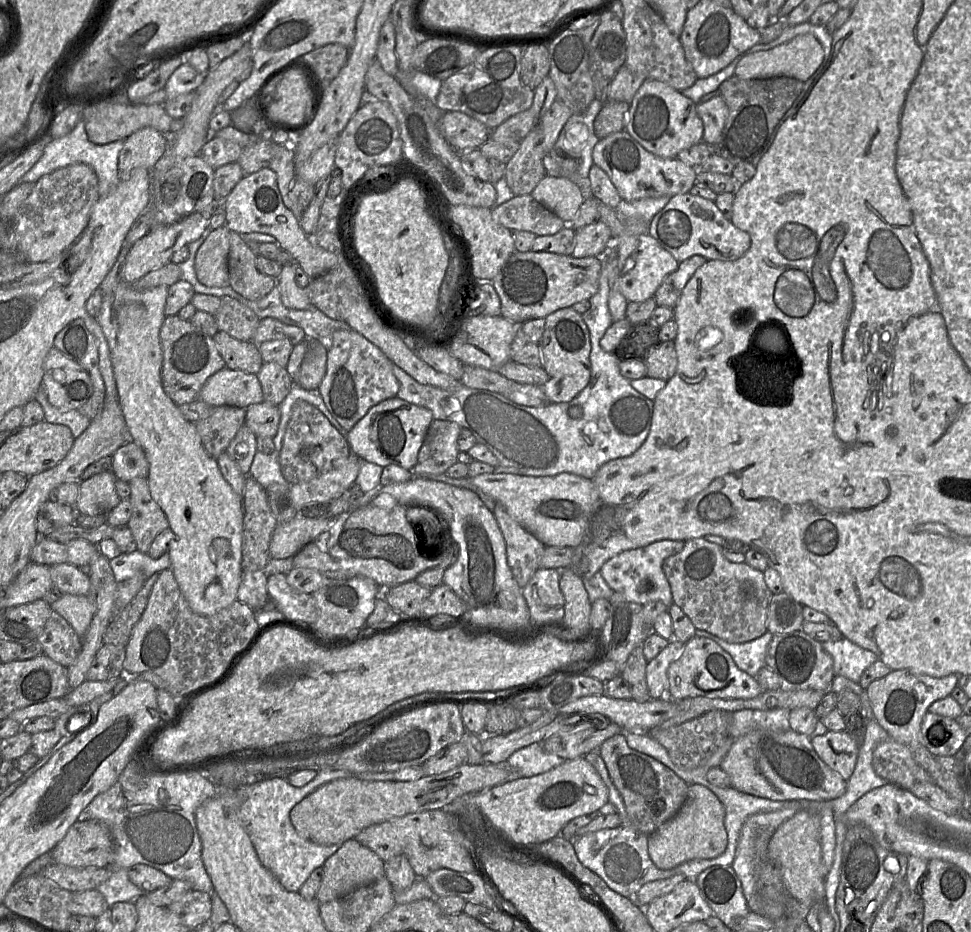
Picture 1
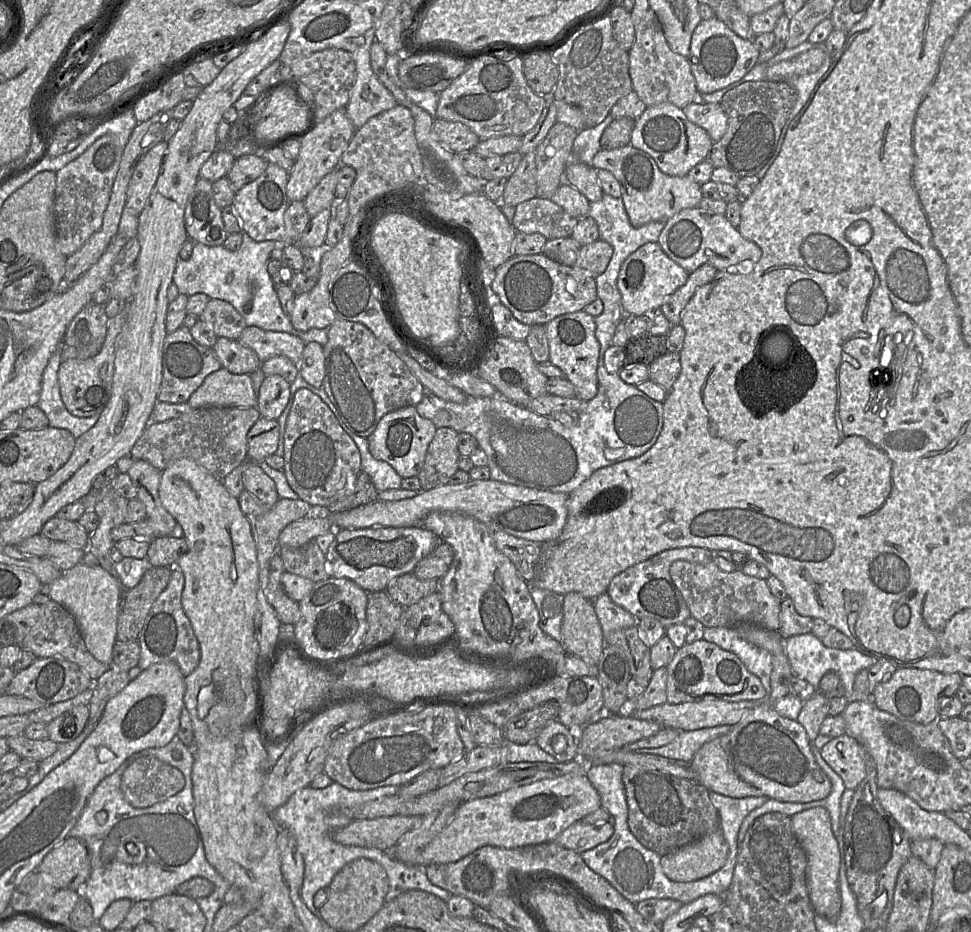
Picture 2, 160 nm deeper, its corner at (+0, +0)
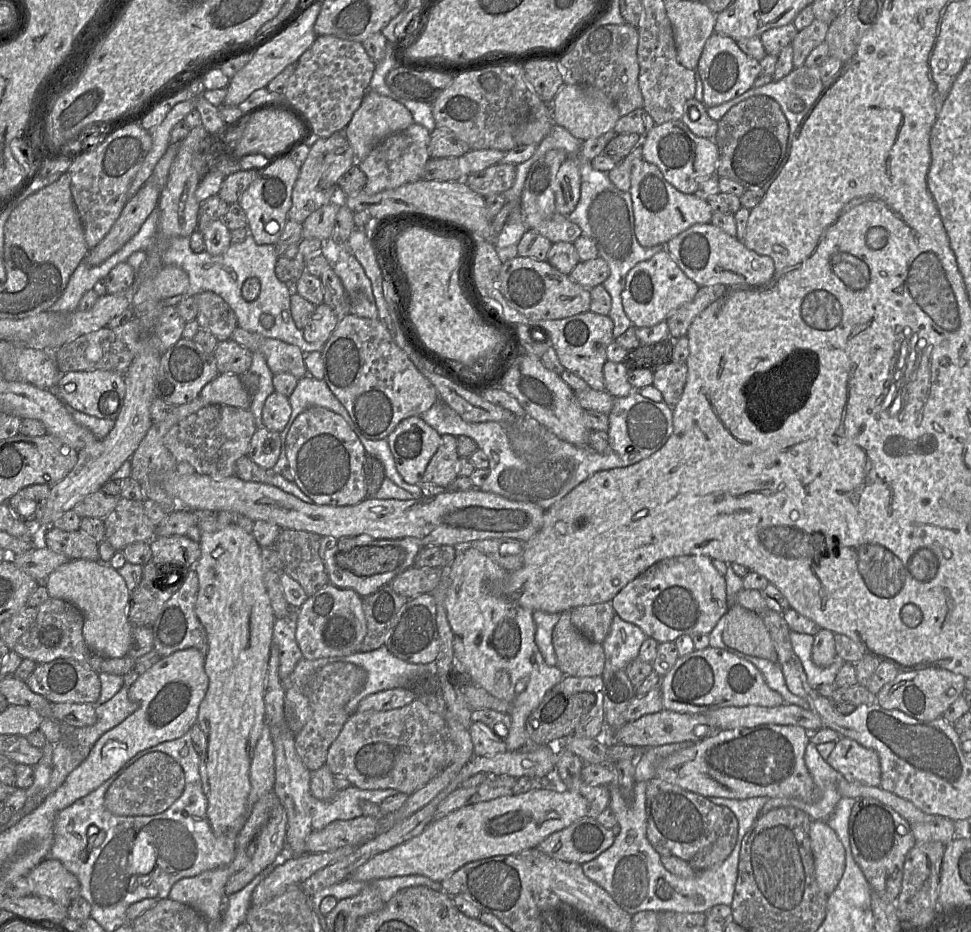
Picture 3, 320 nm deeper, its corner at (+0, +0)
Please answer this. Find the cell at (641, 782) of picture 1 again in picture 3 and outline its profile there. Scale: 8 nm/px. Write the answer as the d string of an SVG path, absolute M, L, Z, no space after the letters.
M654 777L646 786L647 838L661 856L677 857L698 872L722 864L732 853L739 824L726 806L713 804L705 796Z

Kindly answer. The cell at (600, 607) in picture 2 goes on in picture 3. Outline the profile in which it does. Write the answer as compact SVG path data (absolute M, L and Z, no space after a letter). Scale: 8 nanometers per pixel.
M615 613L610 631L602 642L605 655L602 674L625 670L627 665L638 657L640 647L646 638L638 626L624 621Z

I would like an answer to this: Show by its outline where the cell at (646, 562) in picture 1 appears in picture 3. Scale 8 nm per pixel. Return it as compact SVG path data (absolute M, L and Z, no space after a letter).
M703 555L655 563L619 591L611 605L621 619L638 626L658 643L675 642L682 635L709 635L729 609L724 576L713 566L712 559Z

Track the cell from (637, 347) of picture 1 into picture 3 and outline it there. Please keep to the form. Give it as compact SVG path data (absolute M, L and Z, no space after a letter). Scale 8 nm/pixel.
M665 338L655 343L640 344L637 348L629 350L624 364L628 370L649 369L652 372L672 361L674 340Z

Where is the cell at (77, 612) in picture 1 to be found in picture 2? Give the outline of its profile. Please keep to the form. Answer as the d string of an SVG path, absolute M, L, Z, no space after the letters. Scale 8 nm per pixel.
M80 562L63 572L61 577L49 584L49 588L50 599L64 606L75 617L88 651L101 663L110 665L122 599L122 584L119 578L100 565L89 567Z

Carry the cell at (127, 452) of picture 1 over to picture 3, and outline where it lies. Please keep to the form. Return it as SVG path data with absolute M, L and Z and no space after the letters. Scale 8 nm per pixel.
M206 405L174 425L164 437L166 448L177 462L188 462L196 473L214 478L234 475L235 463L247 454L257 429L249 409L228 405Z

